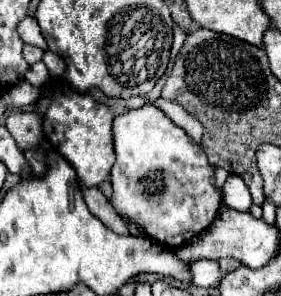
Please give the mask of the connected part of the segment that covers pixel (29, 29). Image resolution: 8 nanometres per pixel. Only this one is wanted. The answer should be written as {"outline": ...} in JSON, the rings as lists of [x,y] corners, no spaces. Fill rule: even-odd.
{"outline":[[[24,19],[20,25],[18,25],[18,35],[20,39],[26,43],[26,45],[34,45],[34,47],[40,47],[42,51],[46,51],[46,41],[40,33],[40,27],[38,27],[38,21],[36,19]]]}

